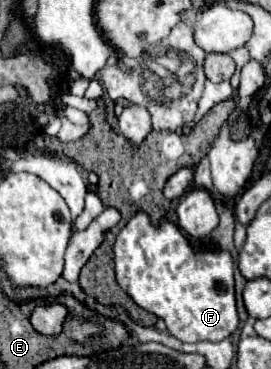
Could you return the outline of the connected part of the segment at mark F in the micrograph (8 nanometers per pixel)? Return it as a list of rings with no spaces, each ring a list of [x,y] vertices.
[[[136,214],[118,234],[114,262],[120,288],[130,294],[138,306],[162,318],[170,334],[178,340],[220,342],[236,332],[234,264],[228,252],[200,252],[190,246],[174,224],[162,222],[156,228],[146,214]]]

